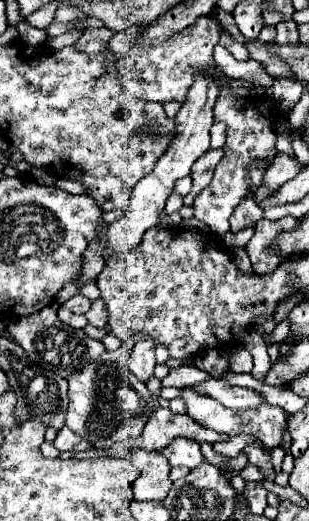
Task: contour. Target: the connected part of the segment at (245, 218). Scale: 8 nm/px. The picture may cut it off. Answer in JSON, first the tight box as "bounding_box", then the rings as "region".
{"bounding_box":[229,199,264,232],"region":[[[244,199],[232,213],[229,222],[232,232],[239,232],[244,228],[254,227],[256,222],[262,218],[264,210],[250,199]]]}

